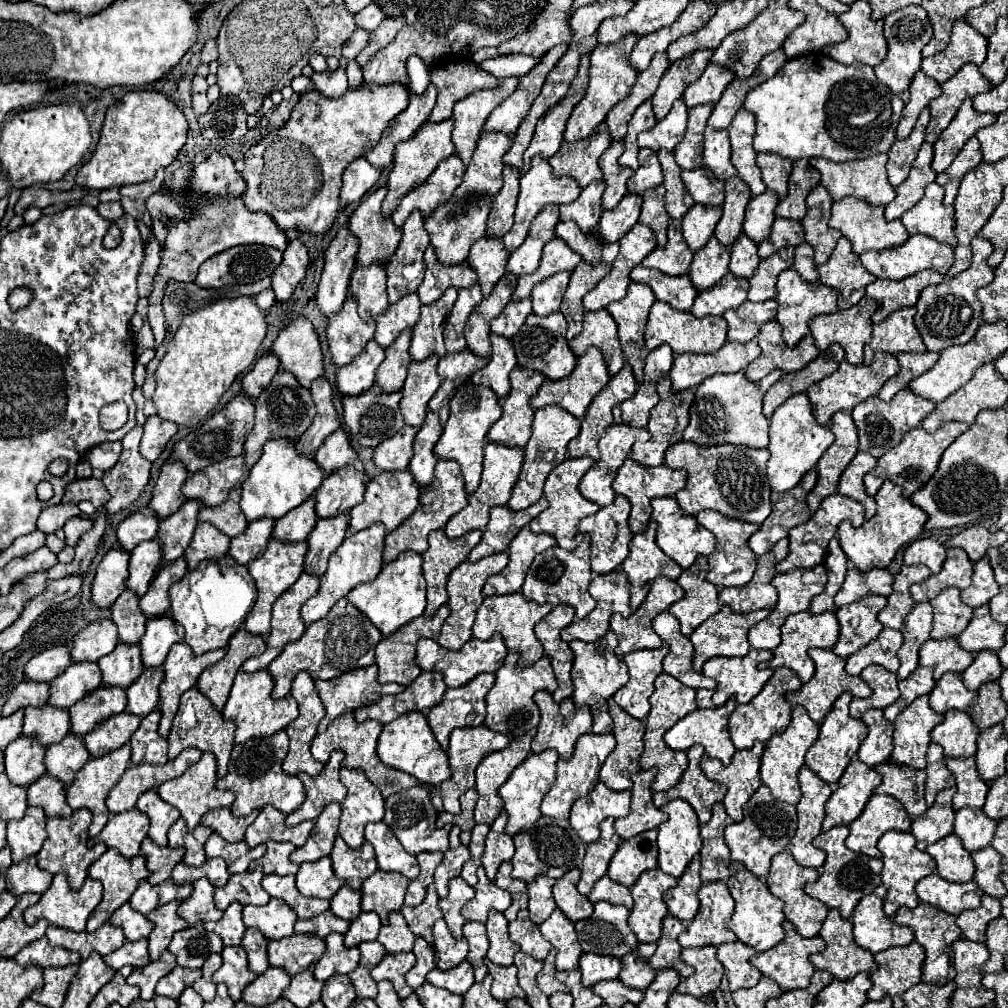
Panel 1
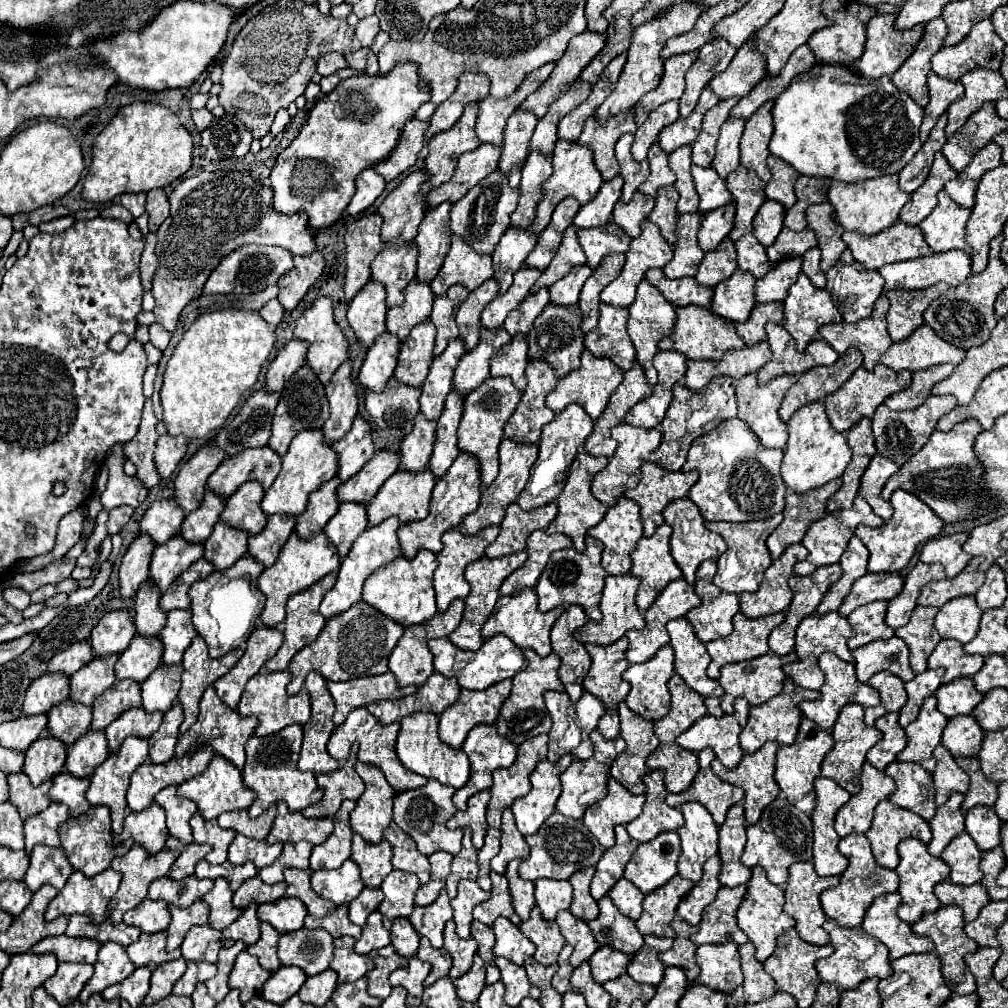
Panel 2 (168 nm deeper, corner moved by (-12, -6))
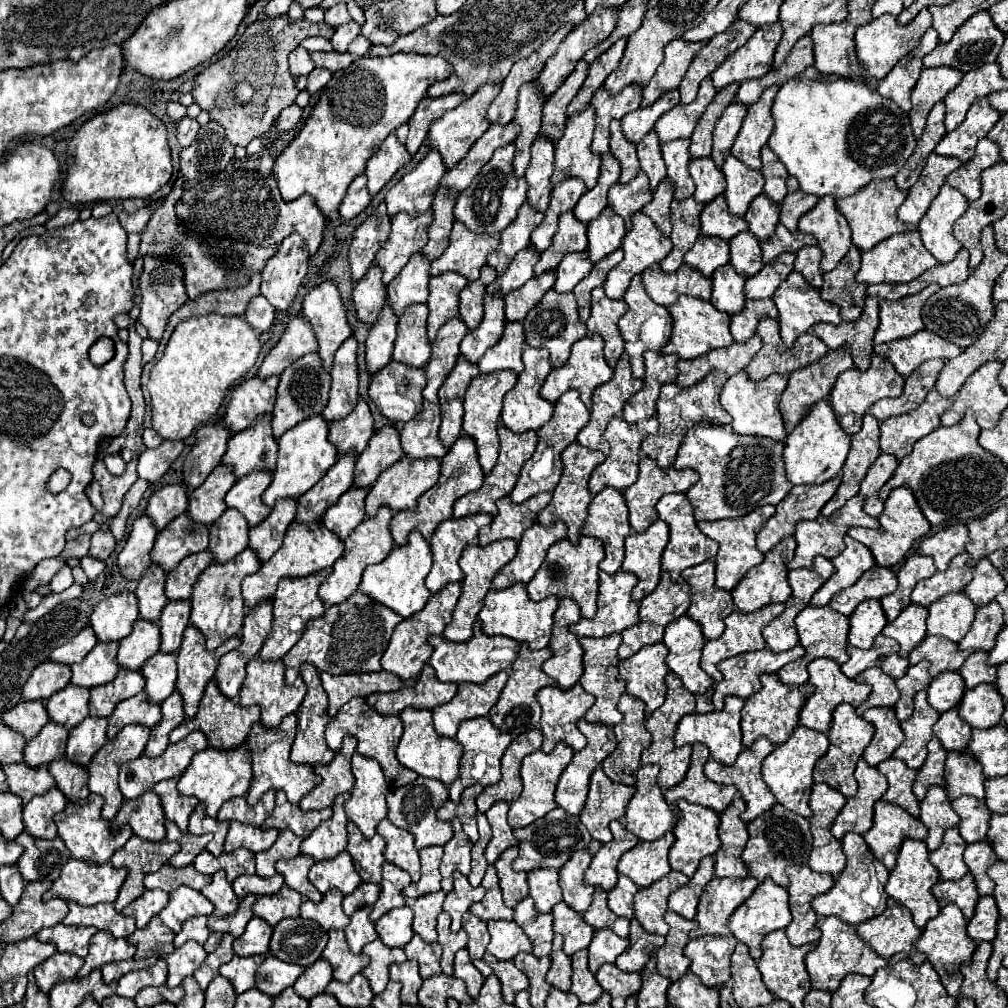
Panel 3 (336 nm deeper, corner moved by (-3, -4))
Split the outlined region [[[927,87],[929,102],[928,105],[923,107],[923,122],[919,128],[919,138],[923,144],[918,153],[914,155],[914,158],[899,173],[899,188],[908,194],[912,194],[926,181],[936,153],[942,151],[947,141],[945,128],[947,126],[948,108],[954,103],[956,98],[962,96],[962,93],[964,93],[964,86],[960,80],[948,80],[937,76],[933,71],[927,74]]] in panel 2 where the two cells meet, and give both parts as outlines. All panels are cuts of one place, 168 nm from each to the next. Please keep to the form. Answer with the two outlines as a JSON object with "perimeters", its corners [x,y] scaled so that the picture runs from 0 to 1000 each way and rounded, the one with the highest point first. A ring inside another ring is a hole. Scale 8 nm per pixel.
{"perimeters":[[[[926,70],[920,73],[920,86],[922,101],[916,106],[916,121],[912,127],[912,137],[916,142],[921,139],[923,130],[933,115],[939,112],[946,99],[956,92],[956,85],[952,79],[940,79],[930,75]]],[[[936,112],[923,130],[921,139],[915,143],[907,157],[893,170],[892,187],[896,190],[905,192],[919,180],[929,152],[934,151],[937,143],[938,143],[938,125],[939,112]]]]}

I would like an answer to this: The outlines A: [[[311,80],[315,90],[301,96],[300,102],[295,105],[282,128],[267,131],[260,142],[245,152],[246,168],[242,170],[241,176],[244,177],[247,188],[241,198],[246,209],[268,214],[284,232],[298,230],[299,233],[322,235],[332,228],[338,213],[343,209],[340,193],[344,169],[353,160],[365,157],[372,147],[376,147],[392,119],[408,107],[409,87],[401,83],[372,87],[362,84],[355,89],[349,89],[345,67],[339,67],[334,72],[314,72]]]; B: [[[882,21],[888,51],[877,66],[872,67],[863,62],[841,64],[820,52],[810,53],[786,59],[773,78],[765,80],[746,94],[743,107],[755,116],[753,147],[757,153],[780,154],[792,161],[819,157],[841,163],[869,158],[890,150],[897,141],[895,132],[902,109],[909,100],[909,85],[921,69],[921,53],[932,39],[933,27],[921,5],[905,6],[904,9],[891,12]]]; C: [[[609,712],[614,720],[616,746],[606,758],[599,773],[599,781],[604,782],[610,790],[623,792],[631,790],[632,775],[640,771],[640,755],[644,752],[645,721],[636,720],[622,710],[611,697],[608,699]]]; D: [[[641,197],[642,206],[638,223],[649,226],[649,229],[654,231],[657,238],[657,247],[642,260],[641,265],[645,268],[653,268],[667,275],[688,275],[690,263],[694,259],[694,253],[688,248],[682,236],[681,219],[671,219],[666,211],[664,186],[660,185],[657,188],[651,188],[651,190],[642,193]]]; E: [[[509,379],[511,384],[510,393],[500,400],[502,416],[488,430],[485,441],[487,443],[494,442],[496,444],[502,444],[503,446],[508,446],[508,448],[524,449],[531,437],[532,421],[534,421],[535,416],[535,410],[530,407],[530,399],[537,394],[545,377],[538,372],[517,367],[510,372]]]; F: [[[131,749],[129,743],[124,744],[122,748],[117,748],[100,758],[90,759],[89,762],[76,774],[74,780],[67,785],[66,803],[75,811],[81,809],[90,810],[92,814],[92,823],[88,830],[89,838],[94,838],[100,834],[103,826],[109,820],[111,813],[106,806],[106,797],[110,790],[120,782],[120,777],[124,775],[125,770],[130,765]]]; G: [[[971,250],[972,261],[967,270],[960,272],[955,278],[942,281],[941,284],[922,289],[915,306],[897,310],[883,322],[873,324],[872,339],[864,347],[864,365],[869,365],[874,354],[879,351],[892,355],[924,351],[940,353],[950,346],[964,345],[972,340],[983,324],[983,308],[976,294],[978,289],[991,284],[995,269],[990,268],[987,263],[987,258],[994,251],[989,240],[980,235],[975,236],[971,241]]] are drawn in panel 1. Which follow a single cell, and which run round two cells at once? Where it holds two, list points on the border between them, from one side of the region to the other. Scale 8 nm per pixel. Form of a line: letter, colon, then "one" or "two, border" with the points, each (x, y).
A: two, border (348, 88), (339, 97), (327, 96), (317, 89), (315, 90)
B: two, border (874, 67), (875, 77), (904, 103)
C: one
D: two, border (671, 219), (667, 225), (666, 243), (661, 247), (657, 247)
E: one
F: one
G: two, border (915, 306), (915, 314), (912, 320), (927, 350)

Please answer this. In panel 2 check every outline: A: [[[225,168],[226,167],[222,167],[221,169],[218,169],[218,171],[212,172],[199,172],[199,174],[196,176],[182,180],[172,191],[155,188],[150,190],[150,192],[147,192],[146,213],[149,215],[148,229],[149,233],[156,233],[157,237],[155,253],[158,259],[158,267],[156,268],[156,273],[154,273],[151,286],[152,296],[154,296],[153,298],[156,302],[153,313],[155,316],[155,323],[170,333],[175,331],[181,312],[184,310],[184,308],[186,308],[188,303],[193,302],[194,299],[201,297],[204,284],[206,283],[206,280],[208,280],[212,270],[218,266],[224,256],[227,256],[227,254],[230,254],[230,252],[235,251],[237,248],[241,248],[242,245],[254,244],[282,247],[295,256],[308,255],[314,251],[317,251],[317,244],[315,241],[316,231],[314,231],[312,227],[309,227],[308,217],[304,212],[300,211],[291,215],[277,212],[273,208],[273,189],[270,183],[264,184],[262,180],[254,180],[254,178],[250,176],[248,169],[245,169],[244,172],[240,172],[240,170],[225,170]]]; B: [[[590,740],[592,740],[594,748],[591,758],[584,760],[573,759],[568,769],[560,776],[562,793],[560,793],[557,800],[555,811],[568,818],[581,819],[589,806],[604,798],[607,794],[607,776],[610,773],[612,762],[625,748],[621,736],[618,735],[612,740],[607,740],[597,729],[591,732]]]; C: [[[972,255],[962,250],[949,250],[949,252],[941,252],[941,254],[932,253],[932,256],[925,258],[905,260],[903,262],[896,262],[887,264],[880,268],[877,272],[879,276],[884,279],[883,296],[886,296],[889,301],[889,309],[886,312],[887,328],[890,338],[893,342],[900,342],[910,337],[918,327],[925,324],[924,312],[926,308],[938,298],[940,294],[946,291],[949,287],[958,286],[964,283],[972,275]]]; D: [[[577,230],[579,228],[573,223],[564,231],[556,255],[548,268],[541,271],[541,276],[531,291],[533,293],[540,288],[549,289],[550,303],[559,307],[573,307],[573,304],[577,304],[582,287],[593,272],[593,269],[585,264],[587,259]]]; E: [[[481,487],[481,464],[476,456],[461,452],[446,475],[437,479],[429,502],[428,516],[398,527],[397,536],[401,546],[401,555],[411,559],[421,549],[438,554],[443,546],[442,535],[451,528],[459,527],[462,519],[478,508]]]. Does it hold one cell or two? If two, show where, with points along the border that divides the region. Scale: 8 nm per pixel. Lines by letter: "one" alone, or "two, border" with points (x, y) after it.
A: two, border (168, 191), (168, 215), (155, 232)
B: one
C: two, border (949, 286), (943, 281), (939, 281), (921, 289), (887, 289), (883, 291)
D: two, border (584, 264), (579, 263), (572, 267), (564, 275), (556, 279), (549, 288)
E: one

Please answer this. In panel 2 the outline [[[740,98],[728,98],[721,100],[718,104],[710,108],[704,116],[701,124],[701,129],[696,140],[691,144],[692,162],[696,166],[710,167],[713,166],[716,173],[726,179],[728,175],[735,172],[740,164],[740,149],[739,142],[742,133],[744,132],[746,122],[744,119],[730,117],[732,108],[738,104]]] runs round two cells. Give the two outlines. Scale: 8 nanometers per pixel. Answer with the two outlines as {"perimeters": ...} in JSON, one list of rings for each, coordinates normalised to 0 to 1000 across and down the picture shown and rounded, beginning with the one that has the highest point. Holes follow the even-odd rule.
{"perimeters":[[[[731,96],[715,99],[699,113],[693,134],[686,143],[688,163],[695,166],[706,165],[716,123],[724,116],[726,107],[733,99],[735,98]]],[[[723,116],[718,120],[713,131],[709,148],[707,167],[710,172],[720,178],[729,171],[734,163],[733,141],[738,131],[740,121],[738,118]]]]}

